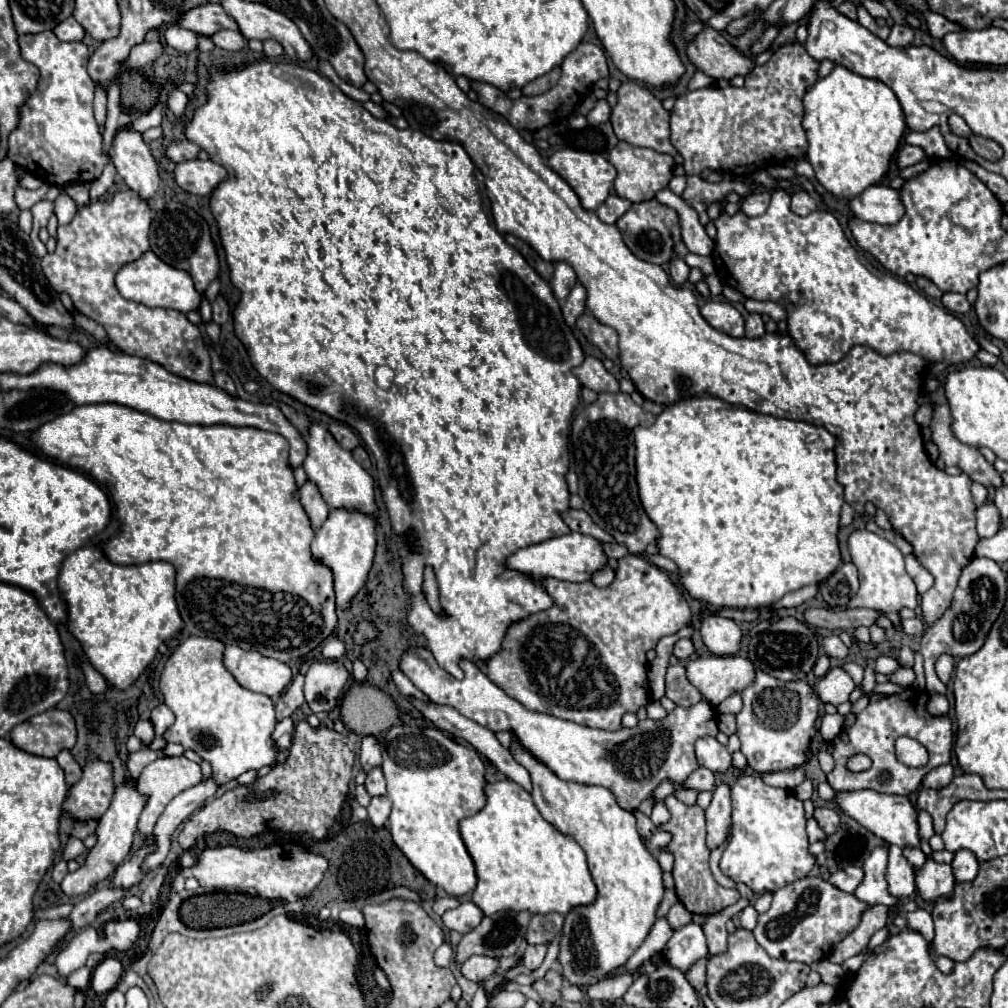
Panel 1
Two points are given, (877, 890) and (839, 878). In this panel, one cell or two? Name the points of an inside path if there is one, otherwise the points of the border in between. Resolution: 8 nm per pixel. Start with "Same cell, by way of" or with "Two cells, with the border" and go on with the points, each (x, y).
Two cells, with the border (853, 894), (853, 891), (855, 891), (855, 889), (859, 886), (859, 883), (861, 883), (864, 877), (864, 871), (862, 866)

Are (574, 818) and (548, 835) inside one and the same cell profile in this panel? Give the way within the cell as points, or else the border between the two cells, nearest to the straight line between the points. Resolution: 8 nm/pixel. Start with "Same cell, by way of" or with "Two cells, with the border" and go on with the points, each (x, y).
Two cells, with the border (533, 798), (533, 803), (539, 810), (539, 813), (563, 835), (573, 837), (581, 846), (581, 849), (585, 851), (587, 858)

